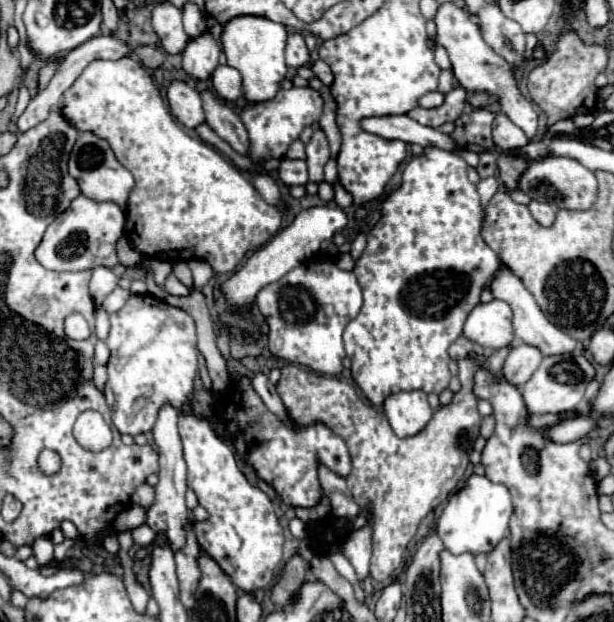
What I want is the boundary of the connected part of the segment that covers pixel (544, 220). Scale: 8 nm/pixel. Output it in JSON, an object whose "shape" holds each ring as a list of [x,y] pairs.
{"shape":[[[531,201],[529,211],[531,211],[531,215],[537,219],[537,223],[541,223],[543,227],[553,225],[553,221],[555,221],[555,217],[557,217],[557,209],[549,207],[547,203],[537,203],[537,201]]]}

